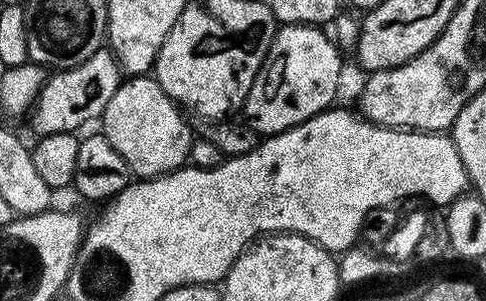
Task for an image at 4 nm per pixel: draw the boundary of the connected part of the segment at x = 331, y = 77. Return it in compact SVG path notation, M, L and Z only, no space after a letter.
M280 24L244 103L242 112L247 123L265 137L277 136L320 112L328 111L340 88L340 59L340 49L323 27Z

